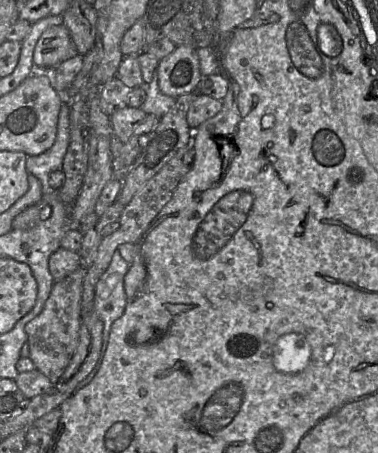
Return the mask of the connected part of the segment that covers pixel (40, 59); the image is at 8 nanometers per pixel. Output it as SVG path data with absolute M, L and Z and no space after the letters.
M60 24L42 33L34 49L33 62L36 69L52 69L77 54L68 29Z

